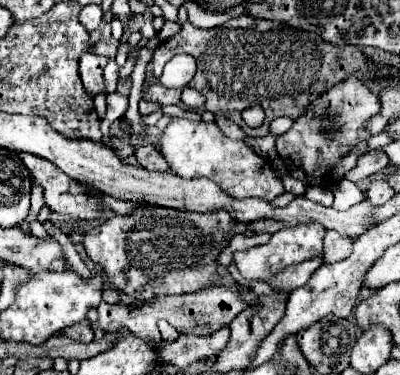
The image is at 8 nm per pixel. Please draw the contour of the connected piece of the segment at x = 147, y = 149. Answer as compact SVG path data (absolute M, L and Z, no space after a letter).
M152 144L138 146L136 152L134 152L134 156L140 162L140 166L144 166L146 170L152 170L152 172L166 172L168 170L166 160L162 158L162 154Z

